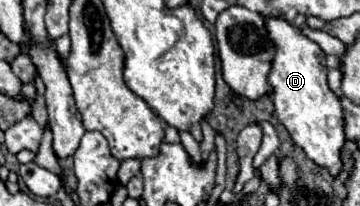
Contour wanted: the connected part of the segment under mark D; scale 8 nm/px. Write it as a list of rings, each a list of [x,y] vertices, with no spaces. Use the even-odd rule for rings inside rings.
[[[268,18],[268,34],[276,46],[276,58],[268,76],[268,82],[274,88],[272,100],[276,114],[290,132],[292,140],[306,152],[306,156],[320,168],[326,168],[330,176],[338,176],[344,168],[344,106],[340,96],[328,86],[326,54],[316,42],[302,36],[300,30],[286,20]]]

